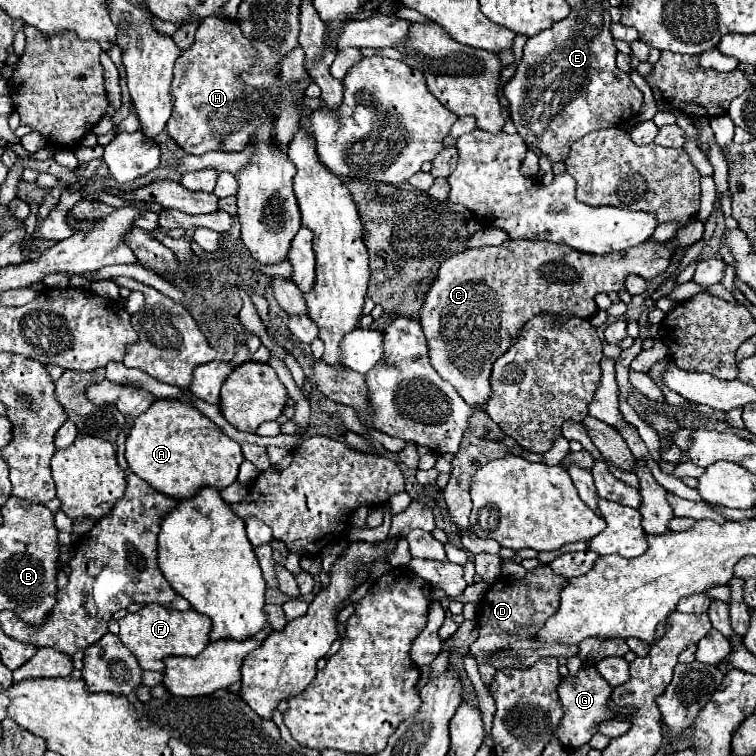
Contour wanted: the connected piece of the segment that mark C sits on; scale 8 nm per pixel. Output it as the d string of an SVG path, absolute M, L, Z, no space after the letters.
M510 239L498 247L456 253L442 263L420 309L420 325L430 347L430 363L442 379L456 387L472 409L486 409L484 405L492 397L490 373L494 361L510 349L518 331L534 315L564 313L590 319L596 313L596 293L622 291L628 275L640 275L646 281L662 275L674 251L674 241L646 241L628 251L592 255L558 243Z

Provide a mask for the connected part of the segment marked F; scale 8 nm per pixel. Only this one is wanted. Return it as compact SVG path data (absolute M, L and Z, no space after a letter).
M144 605L138 613L128 613L120 621L120 641L136 655L138 663L146 671L163 672L163 659L168 655L188 655L194 657L210 643L210 617L190 609L190 611L176 611L162 605Z

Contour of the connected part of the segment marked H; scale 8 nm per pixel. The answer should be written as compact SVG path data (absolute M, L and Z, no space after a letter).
M206 17L194 37L194 43L190 49L186 49L174 65L174 111L168 119L168 135L190 155L204 155L208 151L242 151L250 137L260 129L264 123L274 123L276 115L280 115L280 101L284 91L284 81L280 79L280 69L276 71L276 81L272 87L250 87L244 81L240 81L240 75L256 63L256 49L252 43L242 35L240 25L234 19L218 19L218 17Z

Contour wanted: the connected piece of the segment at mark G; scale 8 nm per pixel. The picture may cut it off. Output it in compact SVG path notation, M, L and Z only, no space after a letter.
M582 665L582 669L578 671L578 675L572 677L564 677L560 683L560 701L564 705L564 719L558 727L556 737L560 739L560 743L566 749L576 749L586 745L596 733L598 733L598 723L602 723L604 719L614 717L612 709L606 705L606 701L610 699L612 689L608 687L608 683L604 683L604 677L596 671L596 667L588 667Z

